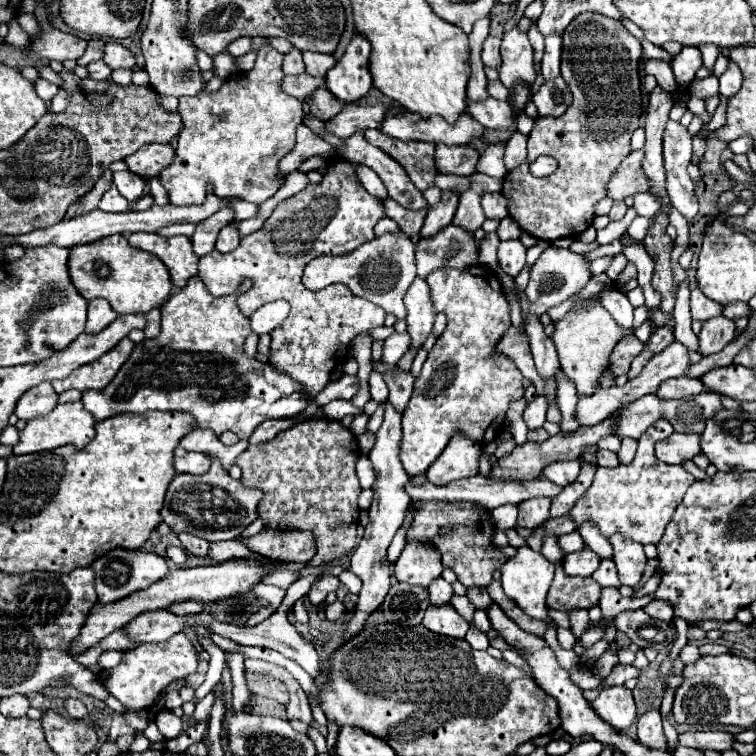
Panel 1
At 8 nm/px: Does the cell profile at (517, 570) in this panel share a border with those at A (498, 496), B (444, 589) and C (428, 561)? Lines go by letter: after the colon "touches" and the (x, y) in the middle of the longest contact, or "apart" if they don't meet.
A: apart
B: apart
C: apart

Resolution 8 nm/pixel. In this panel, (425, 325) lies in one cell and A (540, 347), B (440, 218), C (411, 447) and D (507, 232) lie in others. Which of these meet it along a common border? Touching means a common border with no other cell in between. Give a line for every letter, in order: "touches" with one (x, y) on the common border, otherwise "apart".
A: apart
B: apart
C: touches (430, 296)
D: apart

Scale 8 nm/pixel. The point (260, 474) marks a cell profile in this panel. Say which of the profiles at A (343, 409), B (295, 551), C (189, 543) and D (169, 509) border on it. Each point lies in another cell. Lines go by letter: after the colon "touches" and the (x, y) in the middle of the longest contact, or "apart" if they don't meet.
A: touches (333, 419)
B: touches (298, 530)
C: apart
D: touches (260, 497)

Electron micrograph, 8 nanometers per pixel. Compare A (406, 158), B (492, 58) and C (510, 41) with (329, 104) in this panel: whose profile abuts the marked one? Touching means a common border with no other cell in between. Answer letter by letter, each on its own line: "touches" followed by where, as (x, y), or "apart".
A: apart
B: apart
C: apart

